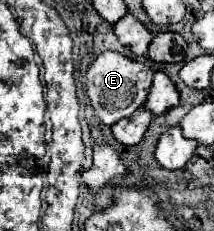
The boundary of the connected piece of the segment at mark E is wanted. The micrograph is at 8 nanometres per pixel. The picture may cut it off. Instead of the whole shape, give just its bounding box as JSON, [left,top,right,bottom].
[84,51,152,125]

